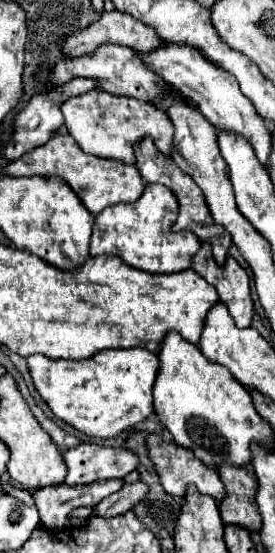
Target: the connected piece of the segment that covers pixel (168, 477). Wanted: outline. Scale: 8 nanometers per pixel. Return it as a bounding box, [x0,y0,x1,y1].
[147,436,225,502]

